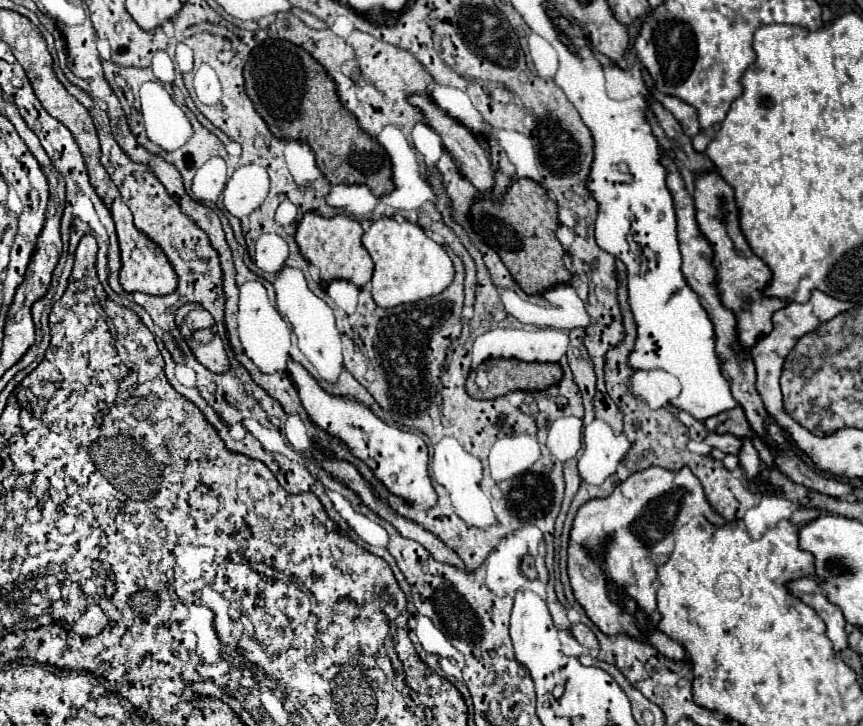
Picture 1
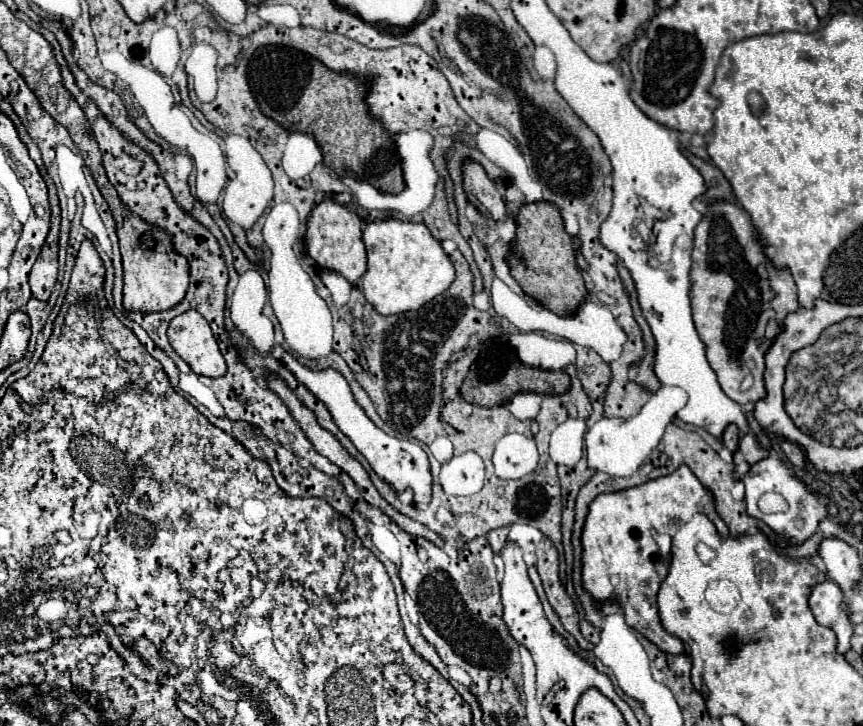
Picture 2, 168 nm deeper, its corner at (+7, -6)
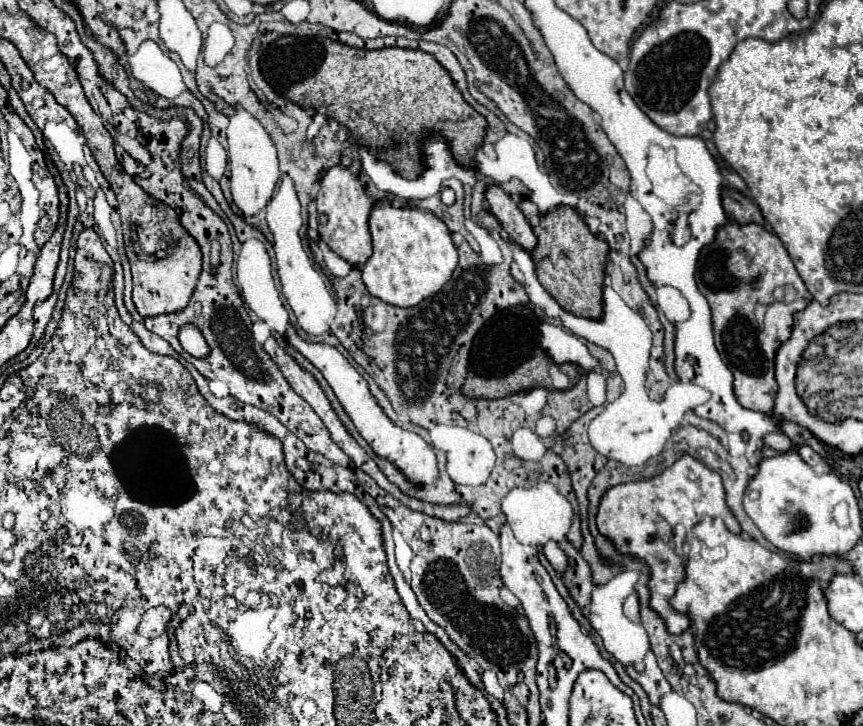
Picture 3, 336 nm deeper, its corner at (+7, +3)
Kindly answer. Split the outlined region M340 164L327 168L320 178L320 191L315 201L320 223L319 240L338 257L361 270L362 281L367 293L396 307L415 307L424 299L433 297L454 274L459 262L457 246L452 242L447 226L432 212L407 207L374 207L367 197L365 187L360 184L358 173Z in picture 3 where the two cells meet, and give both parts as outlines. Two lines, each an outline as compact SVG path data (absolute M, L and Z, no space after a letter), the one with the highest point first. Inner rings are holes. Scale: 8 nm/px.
M340 164L327 168L320 178L320 191L315 201L320 223L319 240L328 246L338 257L342 257L354 267L362 266L372 255L373 247L368 226L374 201L367 197L365 187L360 184L358 173L354 169L344 168Z
M374 207L368 218L373 247L372 255L359 266L367 293L396 307L415 307L433 297L454 274L459 262L457 246L452 242L447 226L432 212L407 207Z

